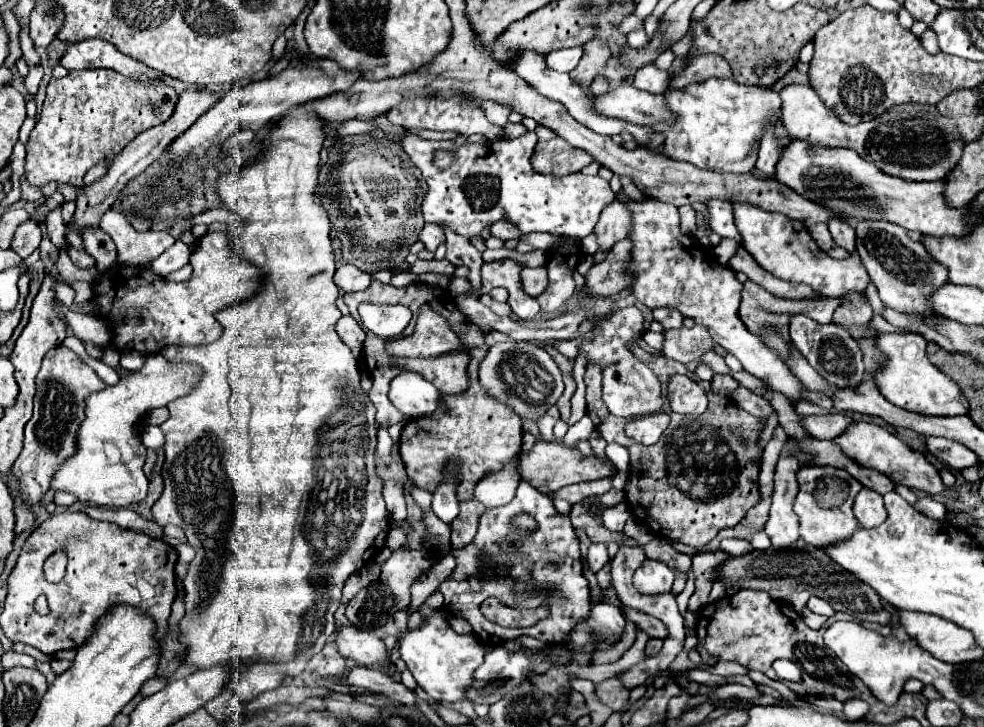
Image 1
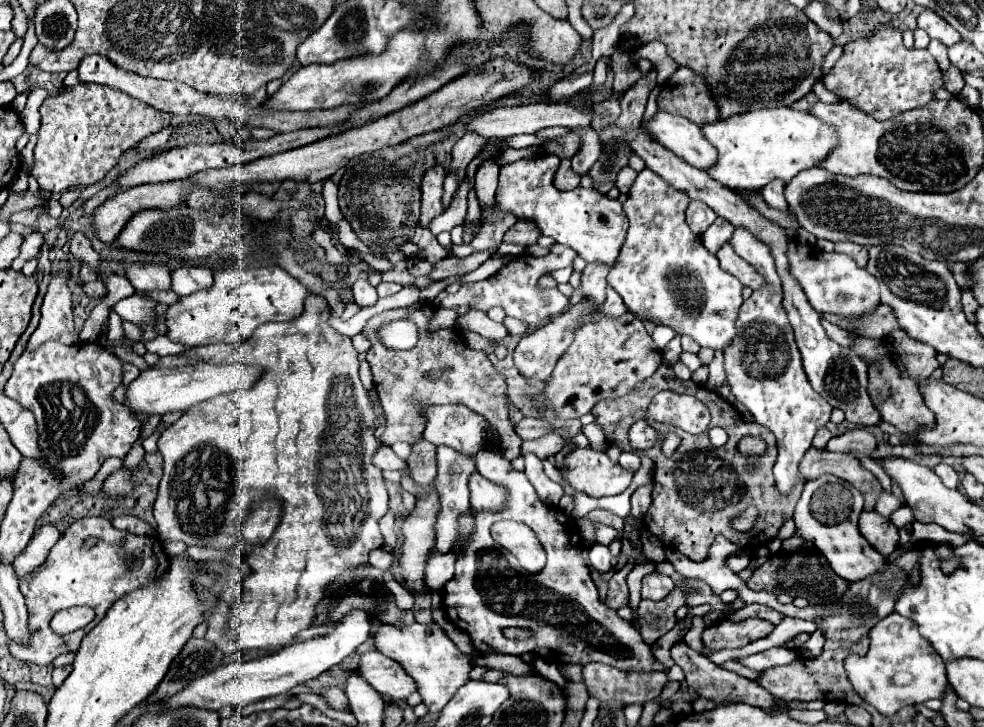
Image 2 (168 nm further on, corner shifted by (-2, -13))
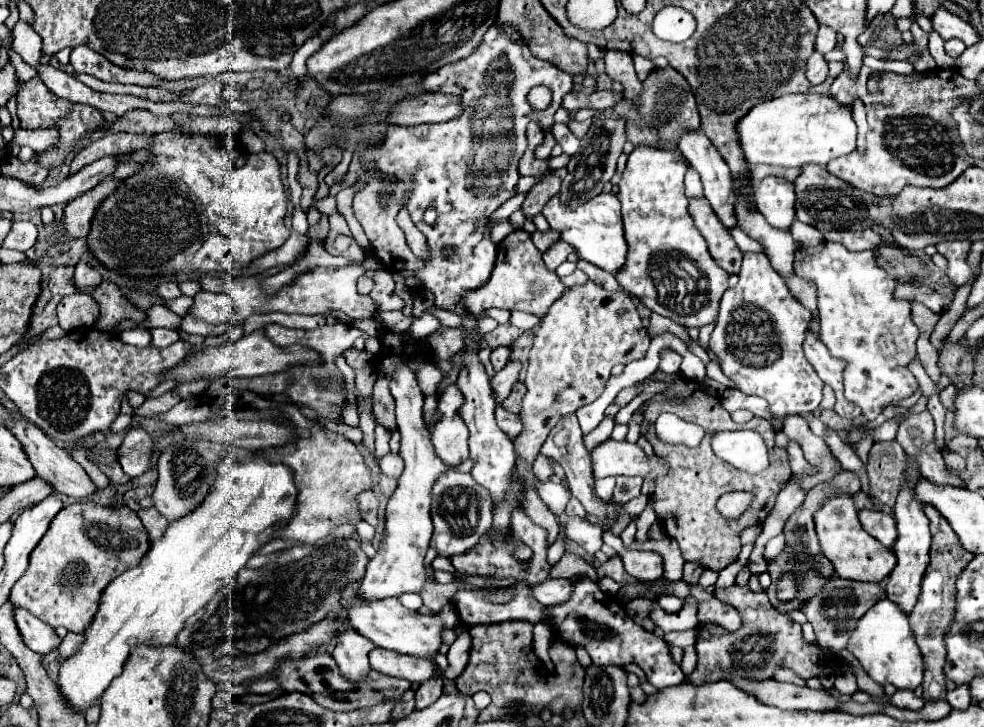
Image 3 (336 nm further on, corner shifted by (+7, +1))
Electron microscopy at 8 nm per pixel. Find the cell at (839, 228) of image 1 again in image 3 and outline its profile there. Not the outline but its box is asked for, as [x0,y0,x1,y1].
[825,230,881,250]

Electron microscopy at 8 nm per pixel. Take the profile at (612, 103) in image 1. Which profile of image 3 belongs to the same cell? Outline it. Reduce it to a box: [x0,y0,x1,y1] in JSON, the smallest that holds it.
[677,130,735,228]

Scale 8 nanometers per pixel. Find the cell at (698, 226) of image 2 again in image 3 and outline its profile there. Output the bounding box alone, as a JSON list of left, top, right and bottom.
[685,168,705,200]

